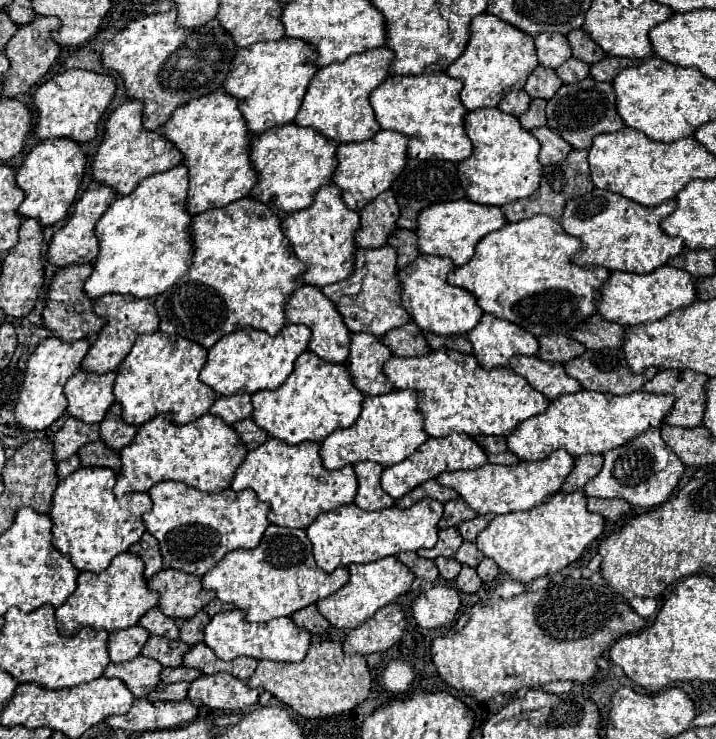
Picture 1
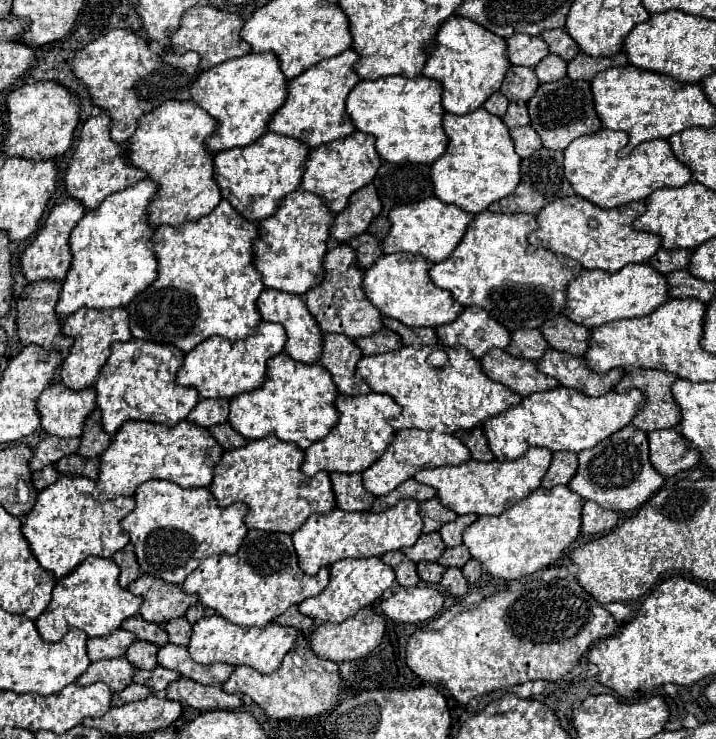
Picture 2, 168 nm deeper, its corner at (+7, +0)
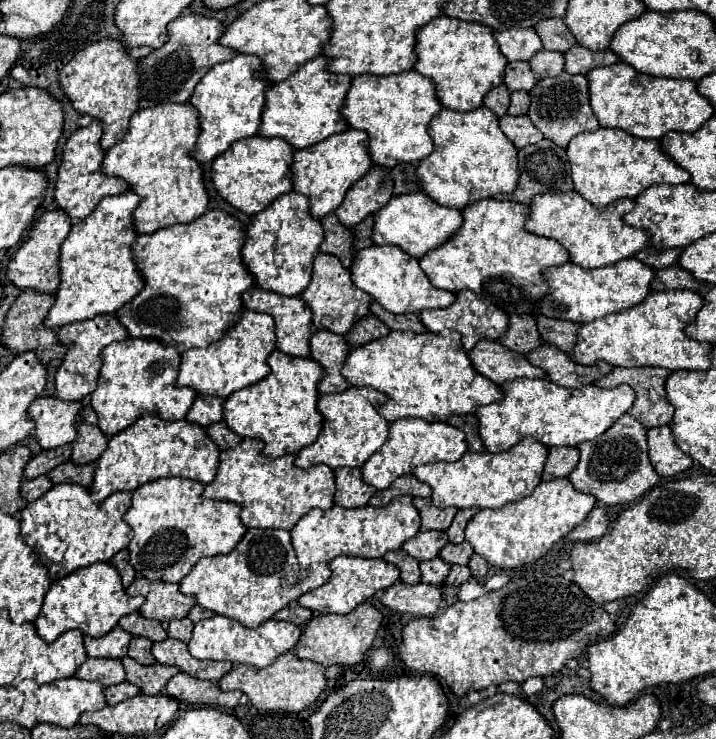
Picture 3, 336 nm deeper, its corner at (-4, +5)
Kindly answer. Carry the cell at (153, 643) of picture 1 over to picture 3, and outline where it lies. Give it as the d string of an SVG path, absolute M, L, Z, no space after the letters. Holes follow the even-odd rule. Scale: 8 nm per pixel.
M132 638L128 652L130 652L130 658L134 658L138 664L148 666L148 664L156 662L152 652L150 652L150 648L152 648L152 642L148 638L146 640L144 638Z

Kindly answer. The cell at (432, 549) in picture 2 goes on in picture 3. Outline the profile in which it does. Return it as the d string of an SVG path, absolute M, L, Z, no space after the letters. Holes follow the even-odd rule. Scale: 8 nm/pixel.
M418 532L414 538L406 540L406 544L402 546L404 552L408 552L412 558L416 558L418 562L422 560L432 560L438 556L438 552L444 548L444 544L448 542L446 532Z

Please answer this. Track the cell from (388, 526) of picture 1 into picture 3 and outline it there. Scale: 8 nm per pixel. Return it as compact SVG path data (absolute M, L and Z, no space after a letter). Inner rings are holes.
M398 496L386 508L362 506L344 510L340 506L332 506L330 510L312 510L296 522L290 536L300 568L308 568L318 562L332 562L340 554L382 558L388 550L398 550L408 538L416 536L418 530L420 516L412 504L412 496Z

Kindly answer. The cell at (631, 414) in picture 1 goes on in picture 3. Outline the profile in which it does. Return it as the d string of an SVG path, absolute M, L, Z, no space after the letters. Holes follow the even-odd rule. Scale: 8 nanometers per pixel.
M516 378L508 380L508 384L500 384L500 390L504 394L502 402L492 402L476 410L478 434L488 452L510 450L524 438L534 438L548 448L578 446L580 442L594 440L604 434L612 426L612 422L618 420L618 416L624 416L630 410L634 402L634 390L628 384L610 390L592 384L566 390L544 378Z

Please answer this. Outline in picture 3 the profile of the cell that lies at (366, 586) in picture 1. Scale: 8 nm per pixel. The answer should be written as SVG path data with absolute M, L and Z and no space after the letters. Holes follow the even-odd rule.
M338 556L330 562L332 576L326 584L322 584L316 590L310 590L308 594L298 598L298 604L312 610L312 612L326 612L326 614L346 614L352 612L358 604L366 602L370 596L374 596L378 590L384 590L392 586L400 572L384 562L382 558L354 558L354 556Z

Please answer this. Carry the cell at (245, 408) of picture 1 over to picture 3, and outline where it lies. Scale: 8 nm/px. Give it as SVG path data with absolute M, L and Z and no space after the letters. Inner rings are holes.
M198 394L192 408L186 414L186 420L206 428L206 426L222 420L222 406L224 406L224 398Z

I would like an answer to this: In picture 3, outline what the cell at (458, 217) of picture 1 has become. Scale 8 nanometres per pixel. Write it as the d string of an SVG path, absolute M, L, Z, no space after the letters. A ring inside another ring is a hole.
M414 192L390 198L390 202L374 214L374 226L370 238L374 244L392 244L414 258L422 258L436 246L442 246L460 226L462 226L460 210L440 206L422 192Z

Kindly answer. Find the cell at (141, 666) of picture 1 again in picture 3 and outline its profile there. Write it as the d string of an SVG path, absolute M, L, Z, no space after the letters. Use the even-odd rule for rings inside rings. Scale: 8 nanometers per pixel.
M88 658L76 672L76 678L96 680L102 686L114 686L124 682L124 668L120 660L112 658Z

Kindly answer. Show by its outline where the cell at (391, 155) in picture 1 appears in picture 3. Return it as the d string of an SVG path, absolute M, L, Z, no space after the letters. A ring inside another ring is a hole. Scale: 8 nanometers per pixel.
M348 128L346 132L334 134L324 142L318 142L304 150L296 150L290 172L292 172L294 192L308 196L310 214L314 218L322 218L338 208L348 188L356 180L360 180L370 168L372 168L372 160L368 156L368 134L362 130Z

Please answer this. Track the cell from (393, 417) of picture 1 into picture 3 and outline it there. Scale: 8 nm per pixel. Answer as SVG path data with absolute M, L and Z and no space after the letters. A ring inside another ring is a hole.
M348 388L338 394L318 396L318 412L324 418L322 430L314 444L296 452L294 464L300 468L310 468L314 464L326 464L330 468L360 468L388 438L388 422L376 410L376 406L384 402L386 396L370 388Z

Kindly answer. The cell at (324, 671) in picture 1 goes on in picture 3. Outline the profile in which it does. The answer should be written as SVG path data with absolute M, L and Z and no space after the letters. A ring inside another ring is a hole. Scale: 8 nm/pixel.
M292 650L280 654L274 664L258 670L248 664L234 664L228 674L224 674L218 682L222 692L240 690L248 696L254 708L258 710L288 710L288 712L300 712L310 708L326 690L326 678L324 678L324 666L316 664L312 660L298 658Z

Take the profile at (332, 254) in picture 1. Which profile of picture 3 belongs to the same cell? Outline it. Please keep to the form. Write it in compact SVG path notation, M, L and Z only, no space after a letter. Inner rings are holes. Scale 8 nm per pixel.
M290 192L276 198L246 224L246 242L240 250L246 270L254 276L254 286L284 296L298 296L310 280L312 258L324 240L320 220L308 212L308 198Z

